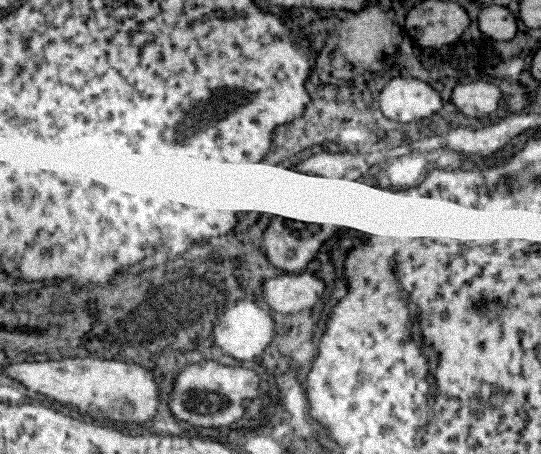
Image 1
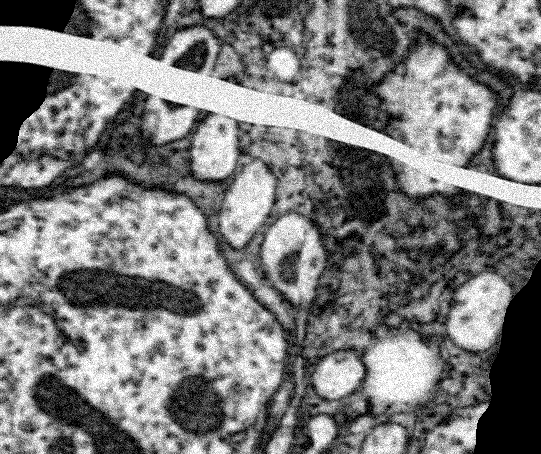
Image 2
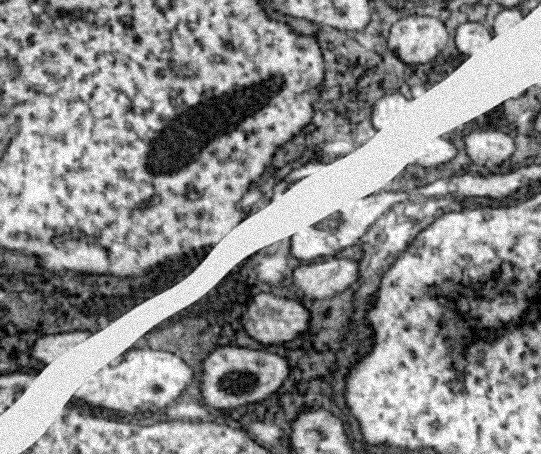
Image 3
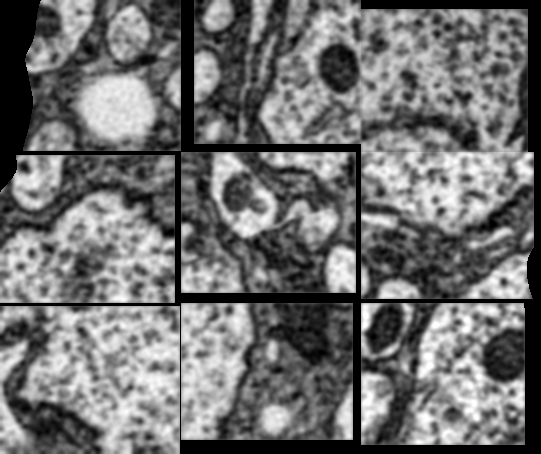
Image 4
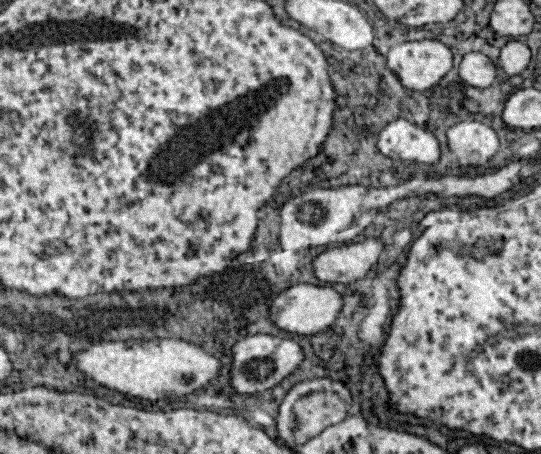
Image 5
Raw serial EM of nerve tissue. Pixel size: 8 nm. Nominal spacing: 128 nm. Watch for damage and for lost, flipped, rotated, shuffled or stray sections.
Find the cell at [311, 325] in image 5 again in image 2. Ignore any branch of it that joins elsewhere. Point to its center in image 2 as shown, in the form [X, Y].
[214, 154]

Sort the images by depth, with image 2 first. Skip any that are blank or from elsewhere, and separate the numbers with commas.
2, 4, 1, 3, 5

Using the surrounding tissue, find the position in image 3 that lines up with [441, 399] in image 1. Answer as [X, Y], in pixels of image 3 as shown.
[453, 390]

